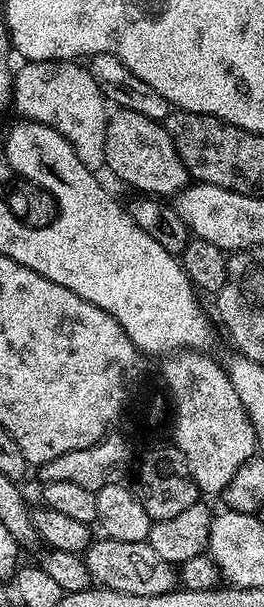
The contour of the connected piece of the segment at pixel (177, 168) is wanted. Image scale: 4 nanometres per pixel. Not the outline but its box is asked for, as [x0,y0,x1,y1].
[104,108,192,199]

